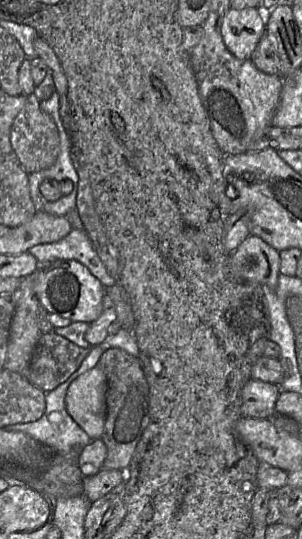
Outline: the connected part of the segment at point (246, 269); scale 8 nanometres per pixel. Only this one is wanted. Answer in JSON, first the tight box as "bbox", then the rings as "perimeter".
{"bbox":[230,235,280,288],"perimeter":[[[248,235],[230,254],[233,274],[248,283],[275,288],[280,273],[280,254],[260,237]]]}

